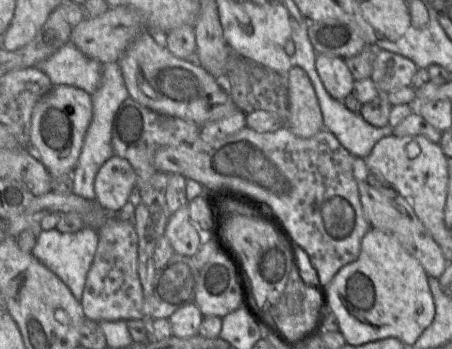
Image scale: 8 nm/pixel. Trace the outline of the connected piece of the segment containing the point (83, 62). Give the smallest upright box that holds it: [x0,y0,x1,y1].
[35,42,102,95]

